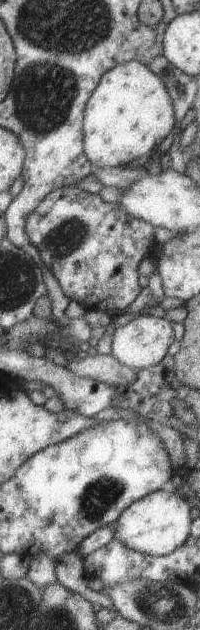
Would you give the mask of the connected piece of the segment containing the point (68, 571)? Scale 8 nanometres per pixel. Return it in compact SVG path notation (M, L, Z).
M76 552L60 554L56 561L56 582L63 588L74 592L92 604L99 604L100 608L114 610L111 600L103 592L95 592L87 587L88 577L82 565L82 560Z

